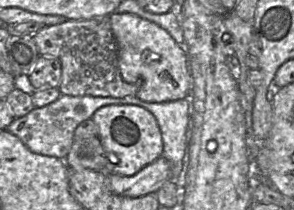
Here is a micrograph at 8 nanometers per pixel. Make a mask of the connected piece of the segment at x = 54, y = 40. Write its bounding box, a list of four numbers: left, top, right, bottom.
[33,16,142,98]

